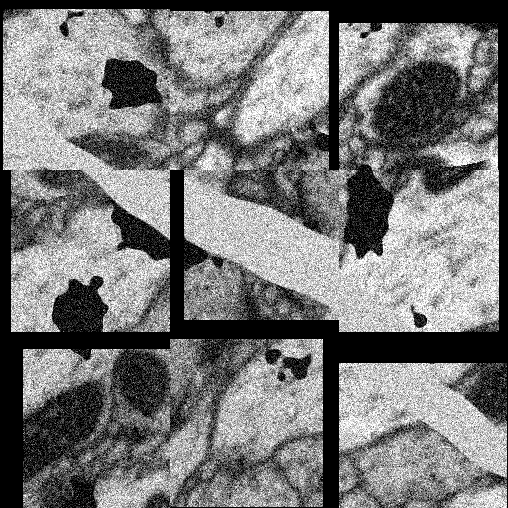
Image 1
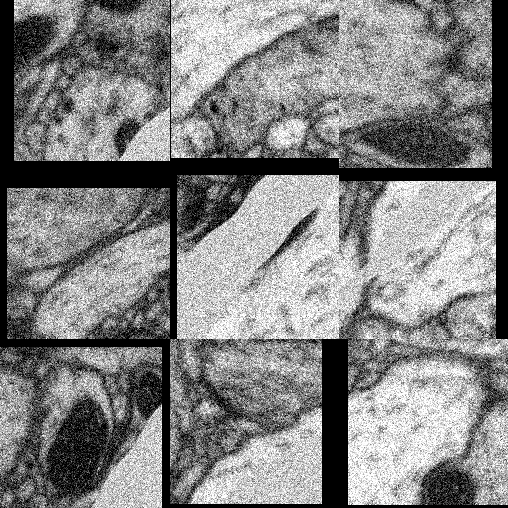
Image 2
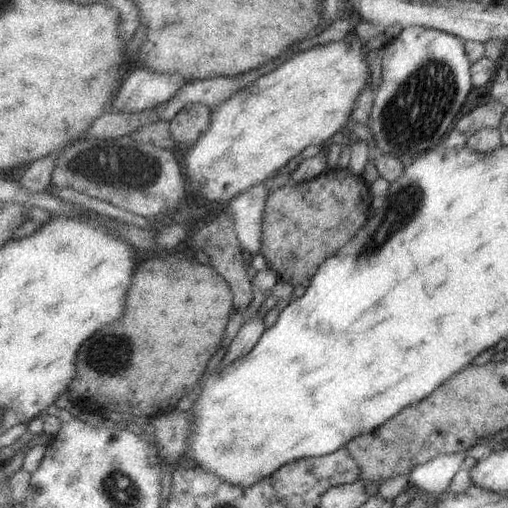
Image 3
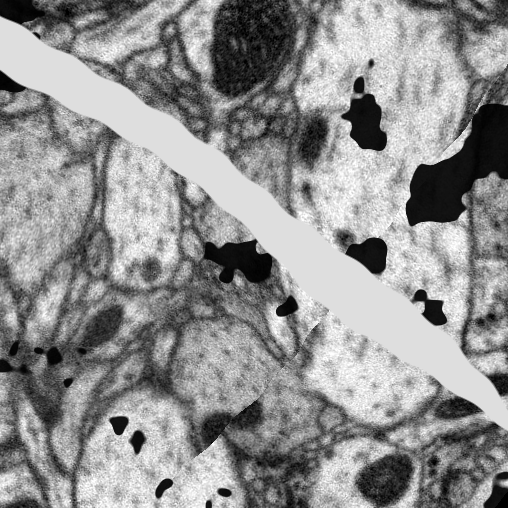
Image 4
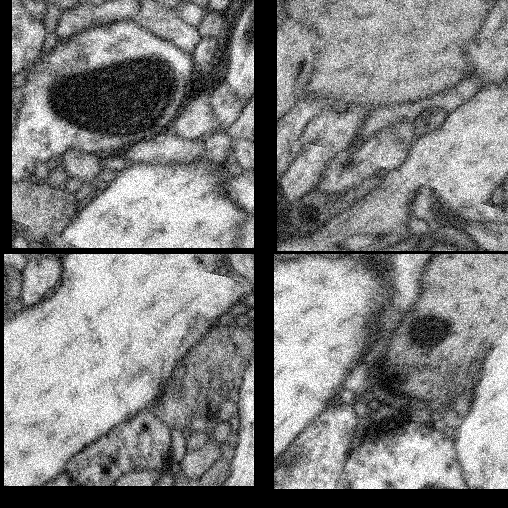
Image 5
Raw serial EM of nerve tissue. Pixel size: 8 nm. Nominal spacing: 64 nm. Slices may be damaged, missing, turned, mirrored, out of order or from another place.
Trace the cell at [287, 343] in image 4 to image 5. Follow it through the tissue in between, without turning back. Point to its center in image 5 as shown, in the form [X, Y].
[44, 275]

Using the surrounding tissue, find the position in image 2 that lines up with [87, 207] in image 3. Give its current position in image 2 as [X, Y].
[429, 357]

